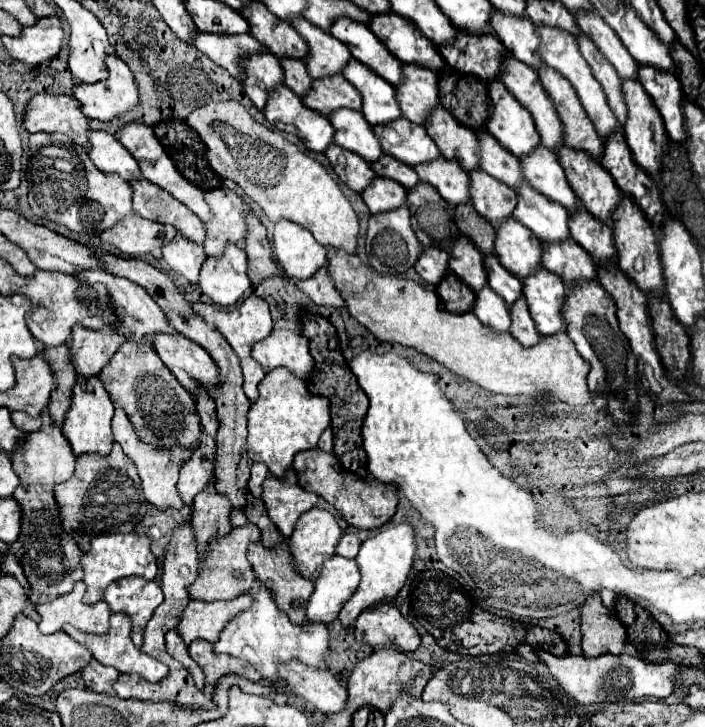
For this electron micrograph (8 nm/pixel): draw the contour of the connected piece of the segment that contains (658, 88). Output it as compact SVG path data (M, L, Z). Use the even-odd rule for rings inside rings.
M638 67L638 81L658 107L670 139L676 143L684 143L688 139L688 133L682 109L684 95L678 77L664 75L662 71L652 71L652 67Z

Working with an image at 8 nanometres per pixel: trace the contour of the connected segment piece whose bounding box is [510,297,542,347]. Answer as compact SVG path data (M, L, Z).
M524 297L510 307L510 317L512 317L512 331L510 333L524 347L532 347L532 345L536 345L536 343L542 341L542 335L534 327L534 321L530 317L530 311L528 311L528 305L526 305Z

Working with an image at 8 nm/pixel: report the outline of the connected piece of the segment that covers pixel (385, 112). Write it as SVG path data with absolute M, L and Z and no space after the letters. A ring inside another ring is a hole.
M352 59L344 77L362 93L362 113L370 125L386 125L402 117L396 99L396 89L390 83L386 83L380 75L376 75L372 69Z

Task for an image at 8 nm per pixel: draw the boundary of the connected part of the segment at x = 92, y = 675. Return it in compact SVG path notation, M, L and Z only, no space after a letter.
M92 659L92 663L88 663L88 667L82 671L82 677L88 689L96 693L108 693L116 683L116 679L120 677L120 673L114 667L106 667L96 659Z

